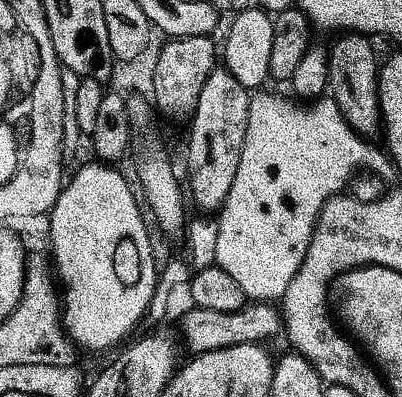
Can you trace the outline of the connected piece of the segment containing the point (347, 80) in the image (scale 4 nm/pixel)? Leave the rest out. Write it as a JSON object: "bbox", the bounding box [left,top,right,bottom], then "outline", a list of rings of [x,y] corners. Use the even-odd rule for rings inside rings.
{"bbox":[329,31,386,151],"outline":[[[349,31],[329,50],[330,97],[335,101],[350,125],[350,134],[362,151],[378,147],[376,133],[384,133],[380,103],[381,72],[386,62],[386,49],[370,49],[370,35]]]}

